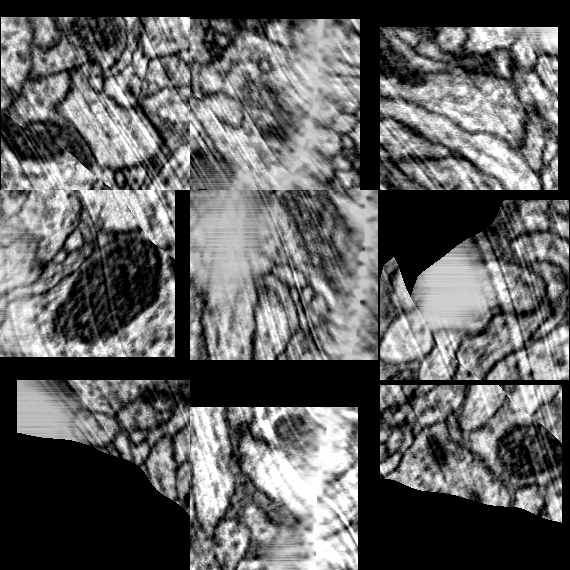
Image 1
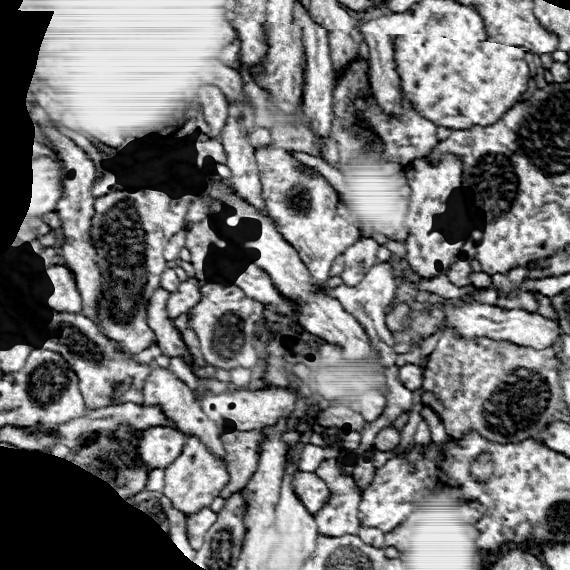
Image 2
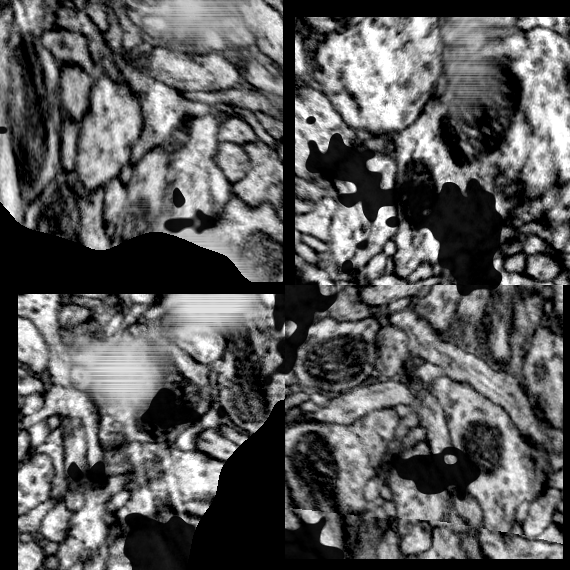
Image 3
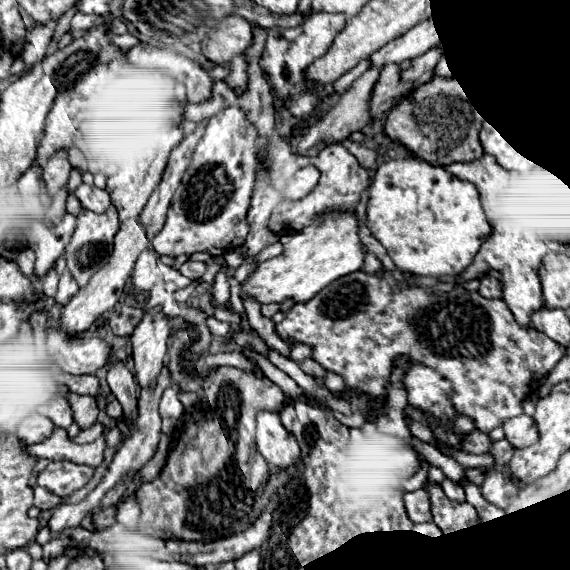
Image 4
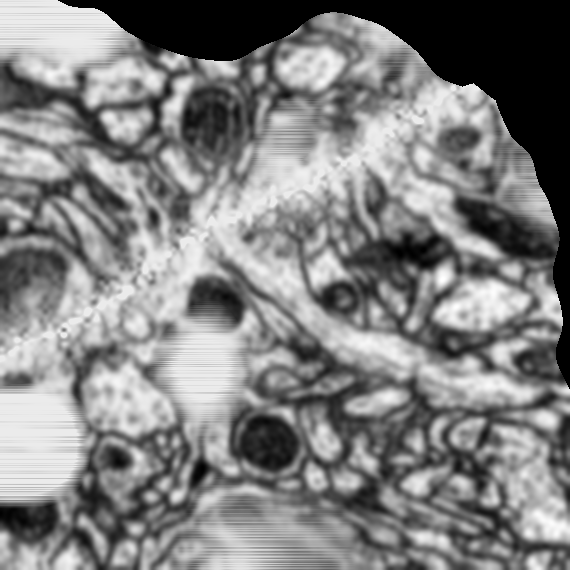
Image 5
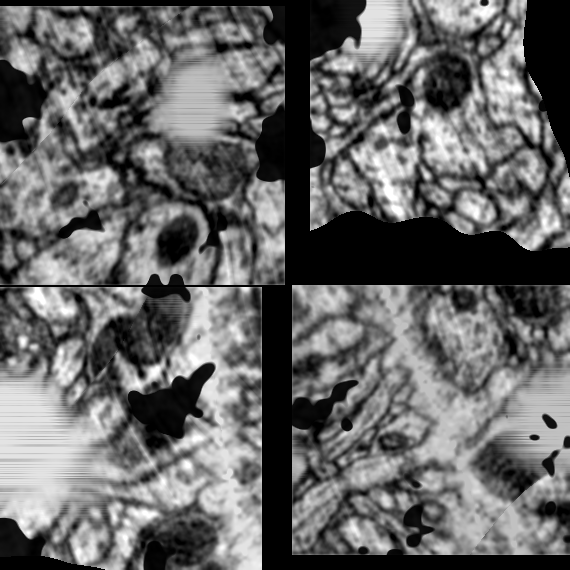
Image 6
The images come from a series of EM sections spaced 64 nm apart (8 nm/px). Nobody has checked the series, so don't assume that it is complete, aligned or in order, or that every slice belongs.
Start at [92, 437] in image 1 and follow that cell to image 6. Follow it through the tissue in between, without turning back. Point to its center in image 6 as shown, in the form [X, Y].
[479, 209]

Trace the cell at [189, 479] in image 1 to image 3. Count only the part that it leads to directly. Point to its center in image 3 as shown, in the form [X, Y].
[563, 280]

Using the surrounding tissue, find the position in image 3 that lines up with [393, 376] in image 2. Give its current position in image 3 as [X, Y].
[61, 373]

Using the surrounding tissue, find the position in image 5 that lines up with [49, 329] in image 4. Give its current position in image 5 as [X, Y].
[416, 348]

